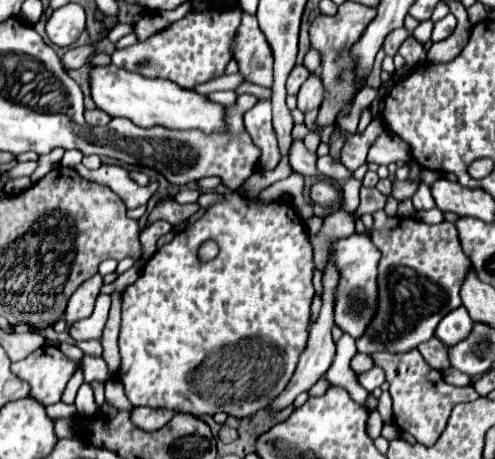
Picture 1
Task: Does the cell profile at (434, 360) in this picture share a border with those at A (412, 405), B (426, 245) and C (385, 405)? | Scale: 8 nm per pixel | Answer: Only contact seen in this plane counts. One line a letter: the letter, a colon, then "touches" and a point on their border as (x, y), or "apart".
A: touches (427, 362)
B: touches (425, 341)
C: apart

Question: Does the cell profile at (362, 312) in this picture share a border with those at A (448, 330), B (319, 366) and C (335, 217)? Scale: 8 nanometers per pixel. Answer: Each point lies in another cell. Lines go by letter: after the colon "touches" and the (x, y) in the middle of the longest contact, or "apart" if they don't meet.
A: apart
B: touches (334, 290)
C: touches (337, 240)

